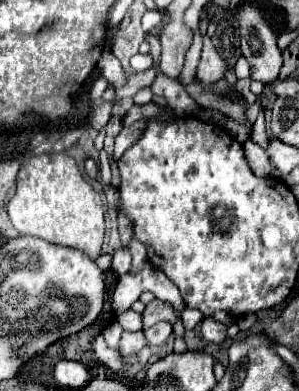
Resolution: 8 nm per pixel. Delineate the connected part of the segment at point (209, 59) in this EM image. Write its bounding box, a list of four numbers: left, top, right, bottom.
[197,34,229,85]

